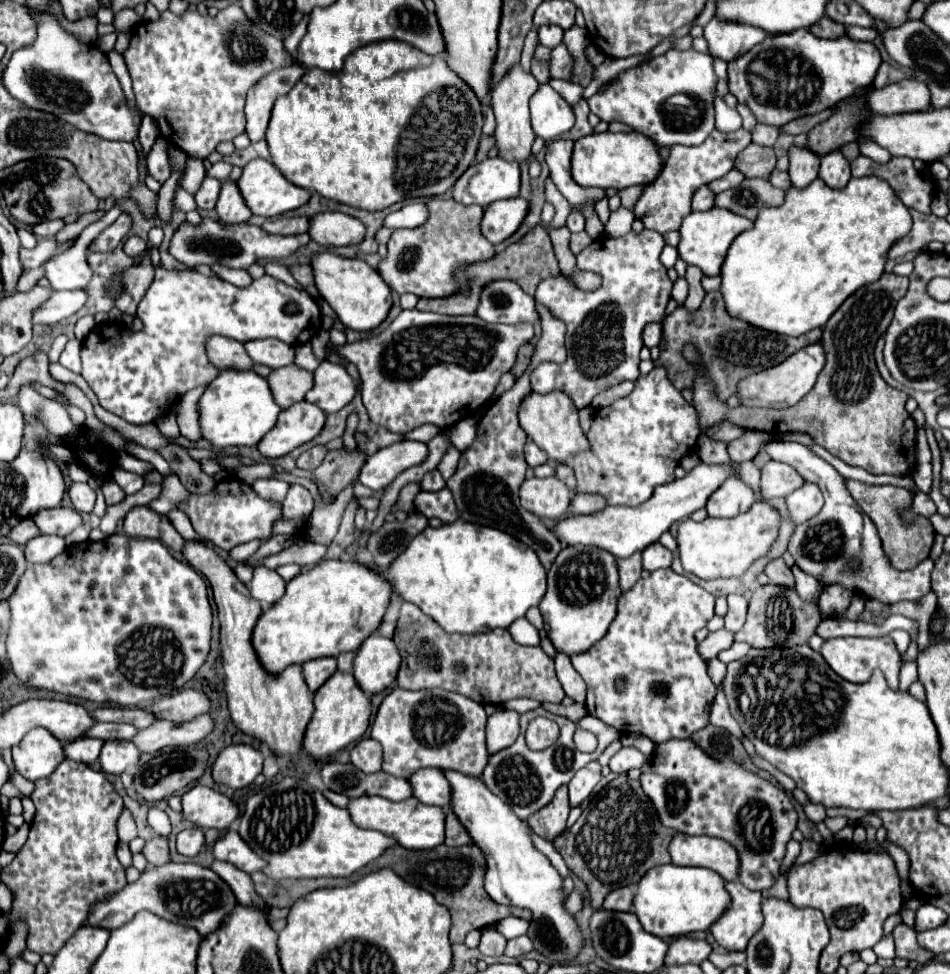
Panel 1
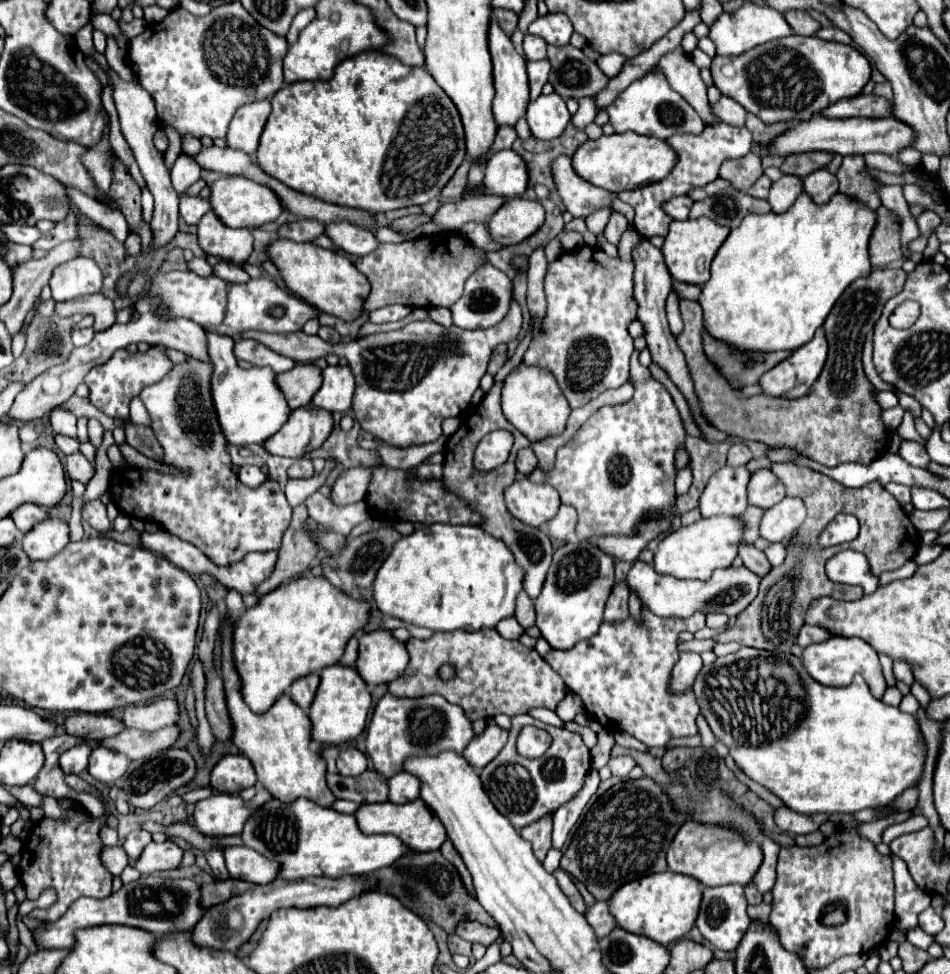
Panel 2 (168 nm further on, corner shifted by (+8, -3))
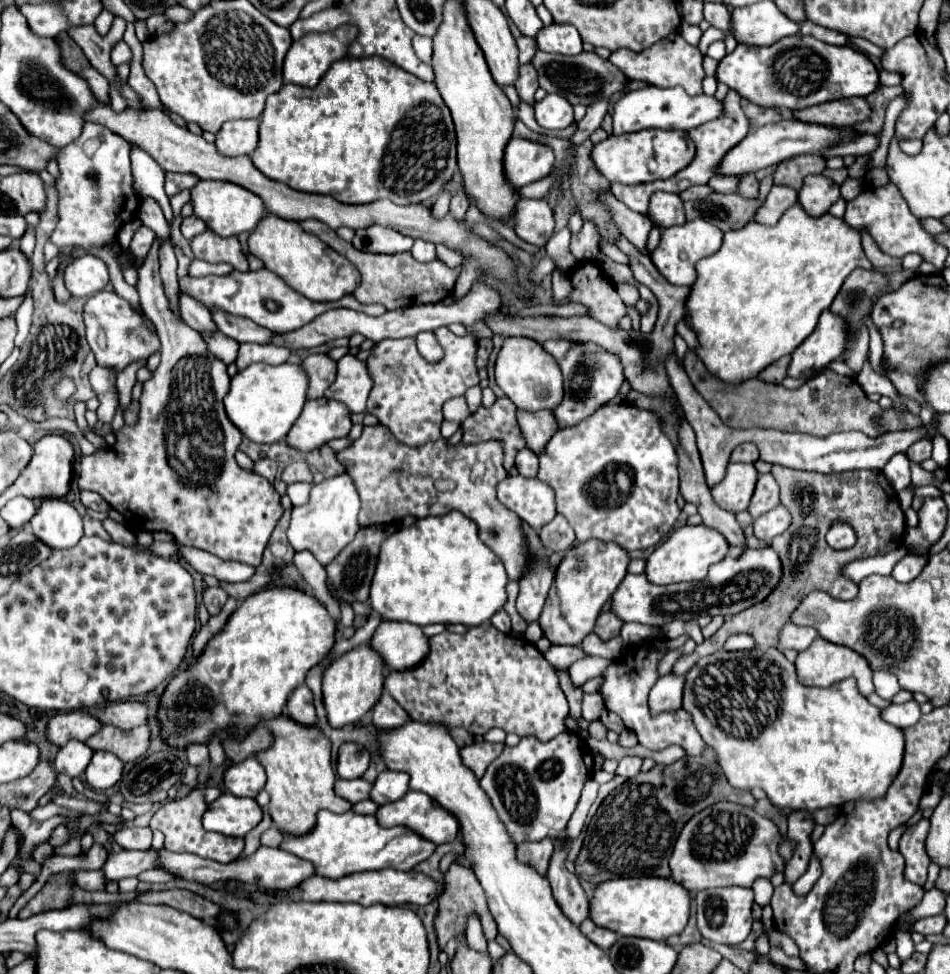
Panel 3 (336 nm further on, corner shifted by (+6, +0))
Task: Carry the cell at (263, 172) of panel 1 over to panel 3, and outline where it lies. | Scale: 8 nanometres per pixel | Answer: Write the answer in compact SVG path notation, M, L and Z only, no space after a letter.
M200 180L192 188L192 204L194 214L220 236L238 236L246 230L254 230L266 214L266 206L262 204L262 200L258 200L258 196L246 192L246 188L238 188L238 184L230 184L224 180Z

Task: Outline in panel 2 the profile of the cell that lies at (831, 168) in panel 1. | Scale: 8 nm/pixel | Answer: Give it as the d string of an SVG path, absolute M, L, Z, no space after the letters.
M820 169L820 171L814 171L812 175L808 175L804 179L804 185L806 185L804 187L806 193L818 205L828 203L832 199L832 195L838 193L838 179L836 179L836 175L828 173L826 169Z

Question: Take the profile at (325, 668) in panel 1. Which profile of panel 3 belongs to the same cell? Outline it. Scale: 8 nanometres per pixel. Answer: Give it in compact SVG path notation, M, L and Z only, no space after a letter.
M302 684L294 690L294 694L288 700L288 716L294 718L300 724L314 724L316 722L316 708L314 708L314 694L312 690Z

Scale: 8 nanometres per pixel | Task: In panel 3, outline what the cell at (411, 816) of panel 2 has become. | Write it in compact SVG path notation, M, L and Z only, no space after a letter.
M410 790L402 800L378 806L374 816L376 816L378 824L382 824L386 828L390 828L390 826L406 826L412 832L416 832L418 836L422 836L422 838L426 838L426 840L430 840L434 844L454 842L456 836L458 836L458 820L448 810L444 810L440 804L436 804L430 796L426 796L422 792L414 792L414 790Z

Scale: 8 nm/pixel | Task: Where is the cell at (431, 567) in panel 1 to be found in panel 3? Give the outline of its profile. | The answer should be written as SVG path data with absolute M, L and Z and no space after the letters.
M454 510L444 516L430 516L416 520L414 526L402 528L386 538L380 548L376 574L372 578L370 604L384 620L410 622L416 626L426 624L464 624L478 626L490 620L506 604L508 576L502 560L480 540L478 526L462 512Z

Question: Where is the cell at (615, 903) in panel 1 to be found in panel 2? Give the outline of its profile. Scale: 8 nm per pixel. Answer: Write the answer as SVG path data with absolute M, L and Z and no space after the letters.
M596 901L588 911L586 911L586 921L592 925L592 929L596 931L596 935L602 939L606 935L612 933L612 929L616 927L616 921L612 919L610 911L608 911L608 903L606 901Z

